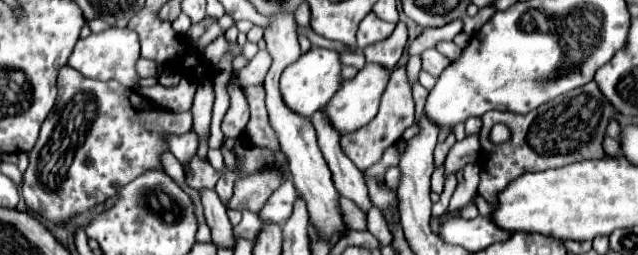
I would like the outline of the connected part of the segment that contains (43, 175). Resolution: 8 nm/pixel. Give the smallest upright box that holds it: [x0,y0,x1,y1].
[21,65,193,221]

